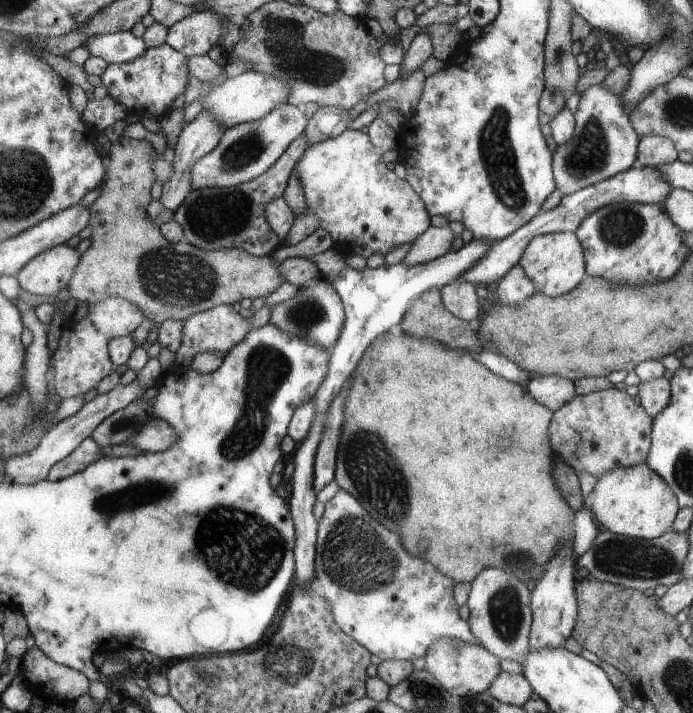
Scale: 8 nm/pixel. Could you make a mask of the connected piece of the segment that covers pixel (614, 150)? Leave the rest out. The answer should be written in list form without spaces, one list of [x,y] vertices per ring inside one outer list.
[[[601,84],[588,86],[580,93],[574,116],[574,138],[568,144],[560,144],[553,152],[554,182],[564,196],[635,166],[641,144],[641,136],[629,121],[621,99]]]

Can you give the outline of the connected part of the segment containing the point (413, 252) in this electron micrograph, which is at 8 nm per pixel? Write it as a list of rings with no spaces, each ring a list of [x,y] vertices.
[[[430,225],[426,232],[412,243],[410,251],[401,263],[412,268],[444,256],[451,250],[454,236],[454,232],[448,226],[438,228]]]

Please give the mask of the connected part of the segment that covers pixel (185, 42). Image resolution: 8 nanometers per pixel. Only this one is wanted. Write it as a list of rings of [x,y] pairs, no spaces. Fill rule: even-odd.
[[[214,11],[194,12],[168,29],[165,43],[187,57],[206,56],[222,40],[222,17]]]

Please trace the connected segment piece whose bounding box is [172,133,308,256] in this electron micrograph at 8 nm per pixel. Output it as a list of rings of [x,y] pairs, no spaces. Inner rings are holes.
[[[302,133],[270,169],[254,177],[254,180],[238,186],[190,190],[172,216],[182,226],[183,241],[205,251],[240,249],[254,256],[274,254],[282,245],[280,238],[268,224],[264,210],[268,204],[272,204],[274,198],[280,198],[284,194],[296,162],[302,158],[307,148],[308,140]]]

